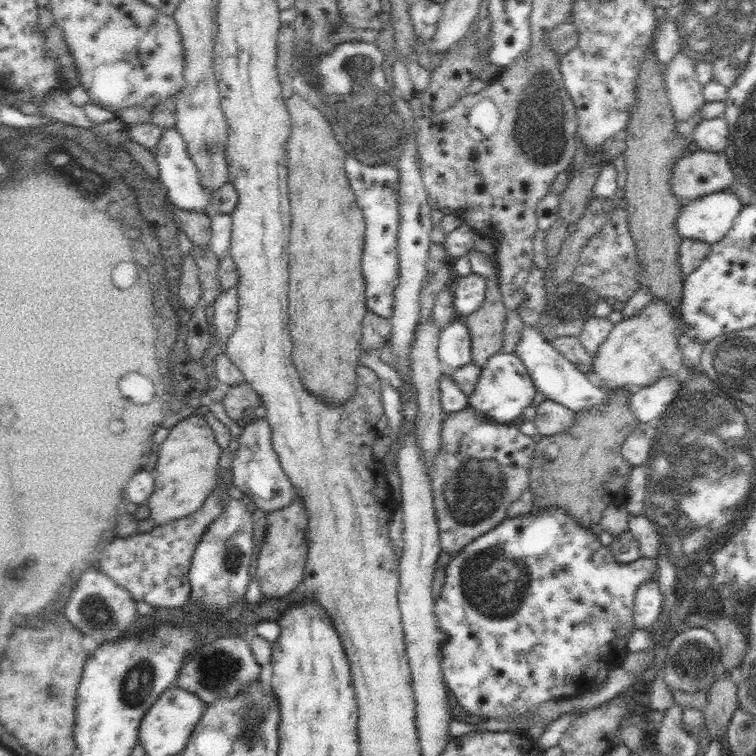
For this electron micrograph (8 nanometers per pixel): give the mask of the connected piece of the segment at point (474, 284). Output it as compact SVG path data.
M475 273L462 278L454 278L452 295L458 315L465 317L476 312L484 302L486 288L487 280Z

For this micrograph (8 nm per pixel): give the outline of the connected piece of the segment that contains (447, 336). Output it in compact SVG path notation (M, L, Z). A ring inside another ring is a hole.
M454 319L439 333L437 353L442 362L454 366L456 369L473 362L471 353L471 338L466 323Z

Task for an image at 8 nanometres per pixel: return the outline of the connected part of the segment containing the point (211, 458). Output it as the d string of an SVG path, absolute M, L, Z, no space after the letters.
M192 414L178 422L168 438L160 444L158 466L156 466L155 487L147 500L150 517L156 525L184 519L196 512L208 495L217 486L218 461L222 449L219 447L213 428L204 416Z

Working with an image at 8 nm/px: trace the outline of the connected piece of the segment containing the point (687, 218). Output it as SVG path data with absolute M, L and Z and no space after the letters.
M713 192L682 205L675 228L682 239L693 238L713 245L733 227L742 208L735 193Z

